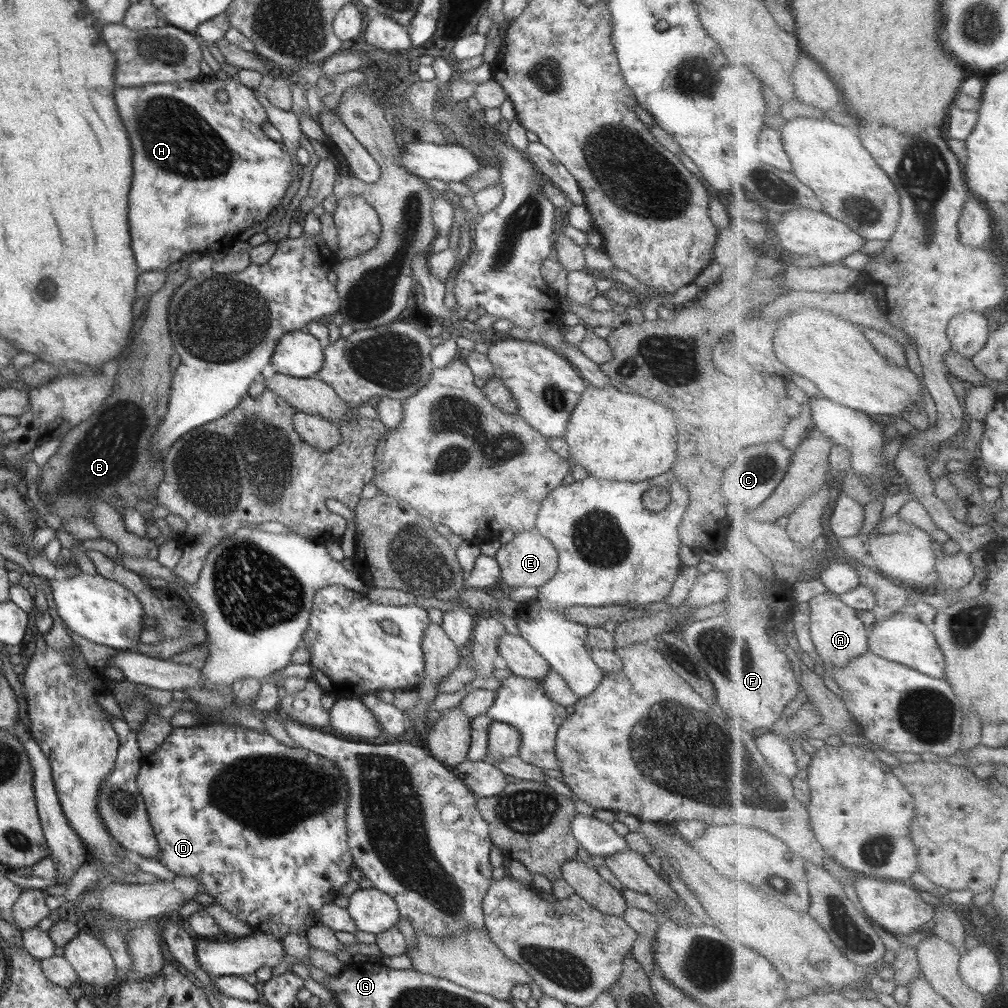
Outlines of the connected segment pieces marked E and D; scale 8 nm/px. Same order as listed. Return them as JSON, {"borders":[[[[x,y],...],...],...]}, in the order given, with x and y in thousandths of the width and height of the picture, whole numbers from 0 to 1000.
{"borders":[[[[532,524],[511,530],[508,537],[498,540],[490,554],[496,561],[496,574],[510,584],[540,581],[554,567],[554,547]]],[[[214,715],[208,718],[199,718],[193,721],[185,722],[173,722],[162,738],[151,748],[143,750],[141,761],[137,766],[137,772],[135,772],[135,780],[137,781],[137,786],[143,795],[145,795],[145,803],[147,803],[147,808],[149,812],[149,816],[151,817],[151,822],[153,823],[154,830],[157,832],[157,844],[159,844],[159,849],[157,849],[157,854],[163,857],[168,863],[173,865],[175,868],[183,868],[185,870],[194,870],[198,876],[200,876],[200,882],[202,886],[207,887],[214,891],[214,897],[220,898],[222,901],[226,902],[232,909],[239,913],[240,915],[246,917],[250,925],[260,924],[261,926],[266,926],[267,928],[272,928],[276,931],[282,932],[288,926],[296,926],[296,924],[304,924],[308,920],[313,920],[317,922],[316,916],[316,905],[319,899],[331,895],[331,892],[337,887],[336,883],[345,874],[347,874],[346,863],[351,857],[351,851],[347,847],[347,839],[345,839],[344,822],[343,822],[343,799],[345,799],[345,779],[339,766],[329,757],[323,755],[323,752],[317,751],[315,748],[311,748],[308,744],[300,742],[287,742],[282,740],[282,738],[266,726],[258,727],[254,724],[249,724],[248,722],[243,722],[238,719],[230,719],[225,717],[215,717]]]]}

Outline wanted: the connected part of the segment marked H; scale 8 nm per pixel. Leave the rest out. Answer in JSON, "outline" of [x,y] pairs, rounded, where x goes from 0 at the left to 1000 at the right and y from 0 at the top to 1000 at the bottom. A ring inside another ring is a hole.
{"outline":[[[199,76],[183,79],[183,81],[161,81],[157,83],[147,83],[140,86],[115,86],[113,100],[117,105],[117,112],[123,119],[123,125],[127,129],[127,136],[131,141],[133,149],[133,173],[128,188],[127,219],[128,230],[130,233],[130,246],[133,252],[134,260],[141,271],[143,270],[166,270],[174,264],[179,263],[179,257],[186,251],[197,250],[207,252],[210,249],[224,251],[229,248],[231,241],[237,237],[237,233],[251,223],[256,223],[266,218],[270,209],[274,208],[280,201],[284,188],[288,187],[293,171],[289,155],[283,148],[282,143],[267,137],[261,130],[260,125],[266,121],[266,115],[262,115],[262,109],[258,107],[256,98],[252,90],[248,87],[242,87],[242,84],[230,77],[218,79],[212,77],[209,81],[203,81]],[[224,89],[228,94],[225,101],[216,100],[214,91]]]}

